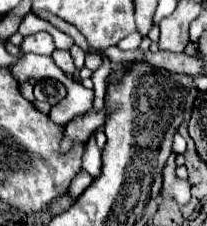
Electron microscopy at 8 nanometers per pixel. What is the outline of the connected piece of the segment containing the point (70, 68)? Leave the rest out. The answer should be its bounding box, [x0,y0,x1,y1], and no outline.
[52,50,76,74]

